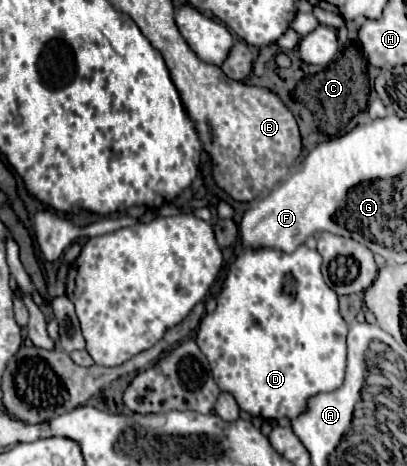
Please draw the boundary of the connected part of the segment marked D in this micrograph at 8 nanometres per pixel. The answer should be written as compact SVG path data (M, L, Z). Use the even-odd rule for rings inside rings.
M300 244L292 254L286 254L282 250L276 248L246 248L242 256L238 256L226 276L226 282L222 284L222 290L216 298L218 306L212 314L206 314L198 326L198 334L196 334L196 342L198 348L202 350L202 354L208 358L210 368L212 368L212 376L216 380L216 384L220 386L220 390L234 394L238 406L242 410L246 410L252 416L264 418L264 420L280 420L284 416L288 418L298 418L300 414L308 412L308 402L312 396L320 394L320 392L334 392L342 386L344 382L344 370L346 370L347 362L347 345L346 337L348 334L348 324L344 322L344 318L340 316L338 310L338 296L334 290L330 290L330 286L326 286L322 274L320 274L320 266L322 266L322 256L316 250L310 250L306 244Z

